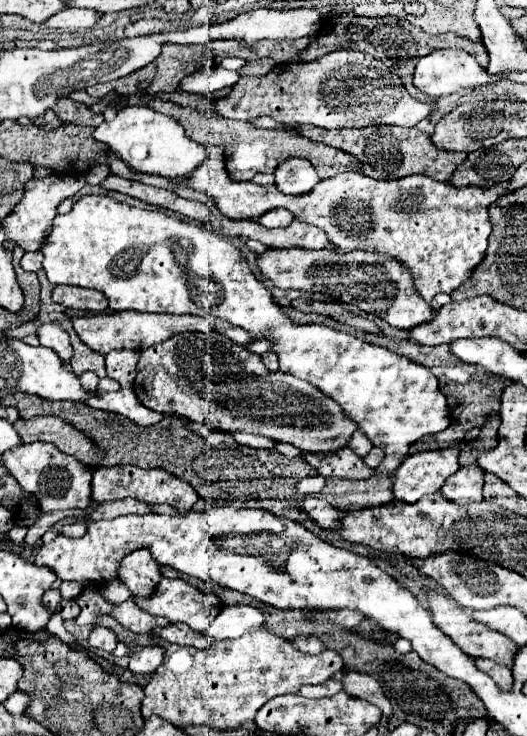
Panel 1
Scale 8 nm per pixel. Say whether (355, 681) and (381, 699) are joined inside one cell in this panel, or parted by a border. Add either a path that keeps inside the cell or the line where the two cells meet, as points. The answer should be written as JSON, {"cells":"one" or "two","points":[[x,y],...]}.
{"cells":"one","points":[[367,693]]}

